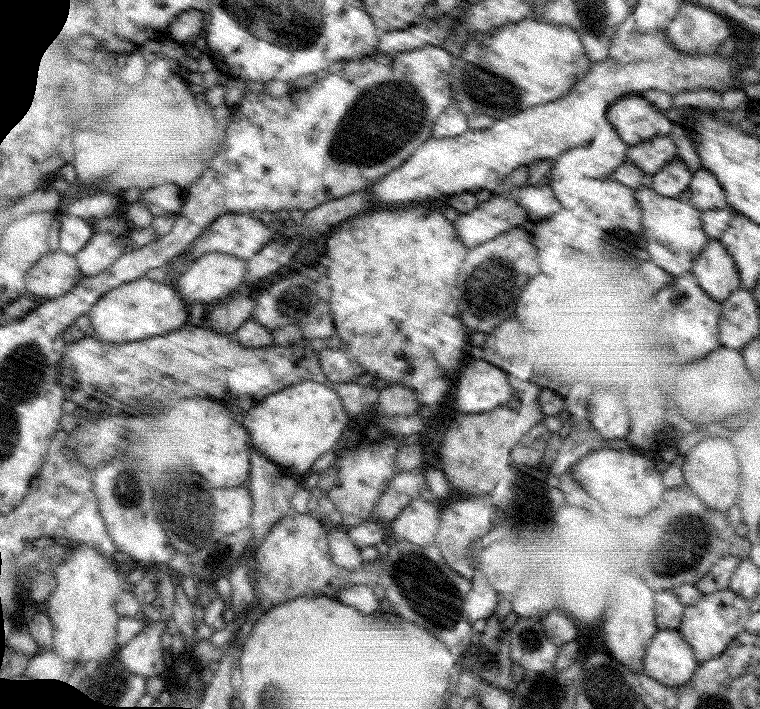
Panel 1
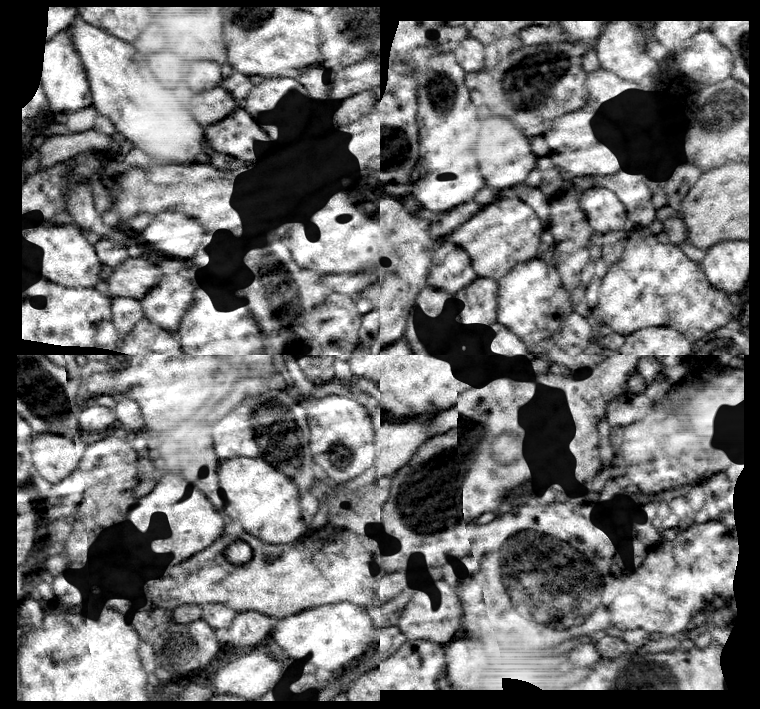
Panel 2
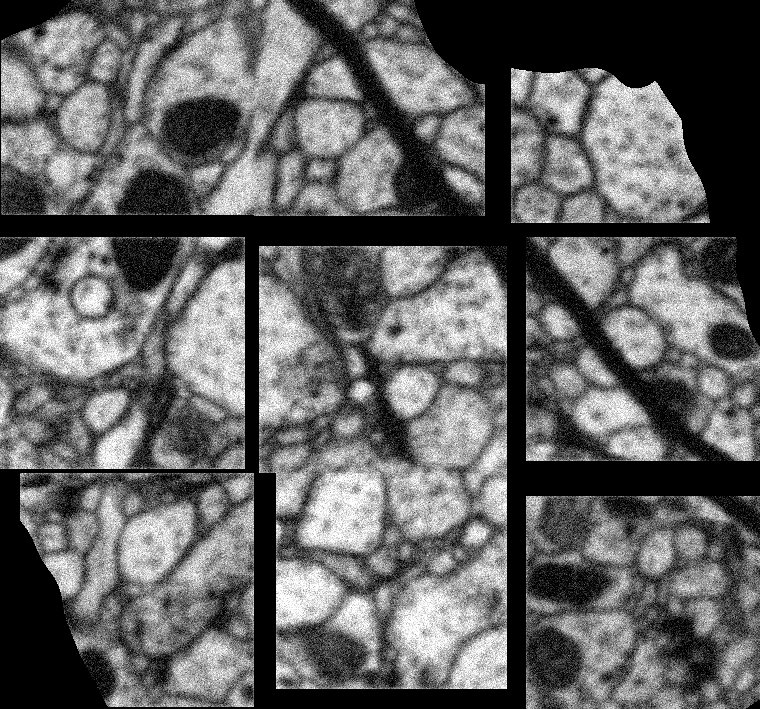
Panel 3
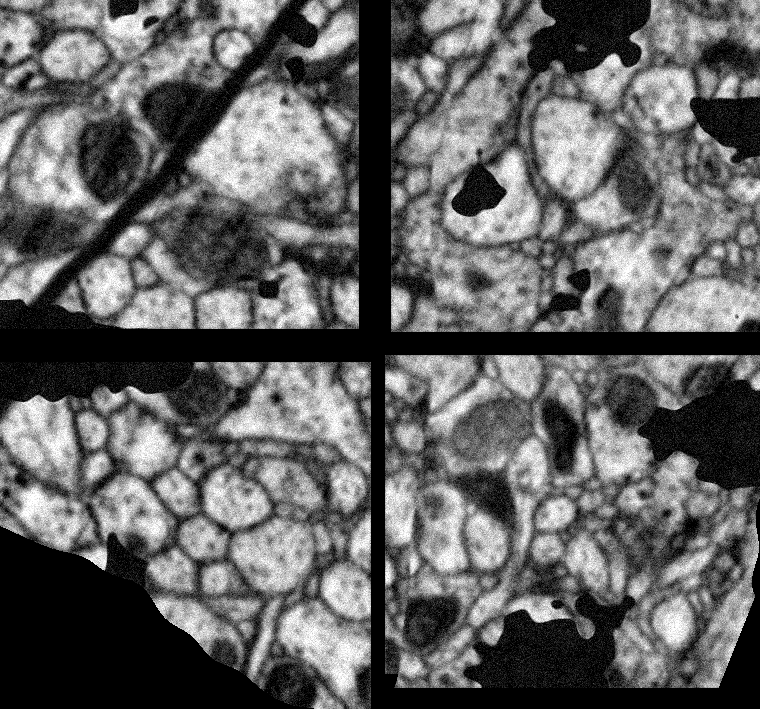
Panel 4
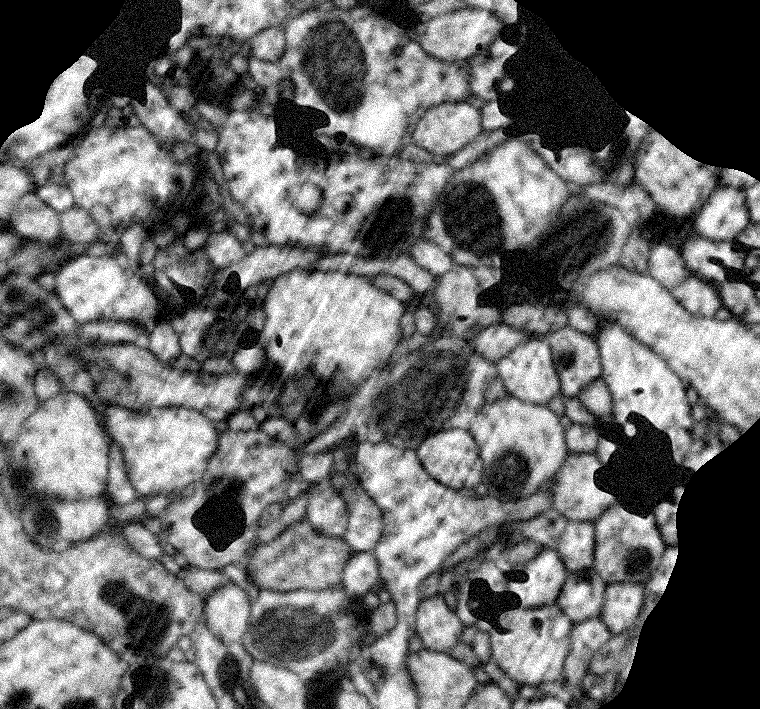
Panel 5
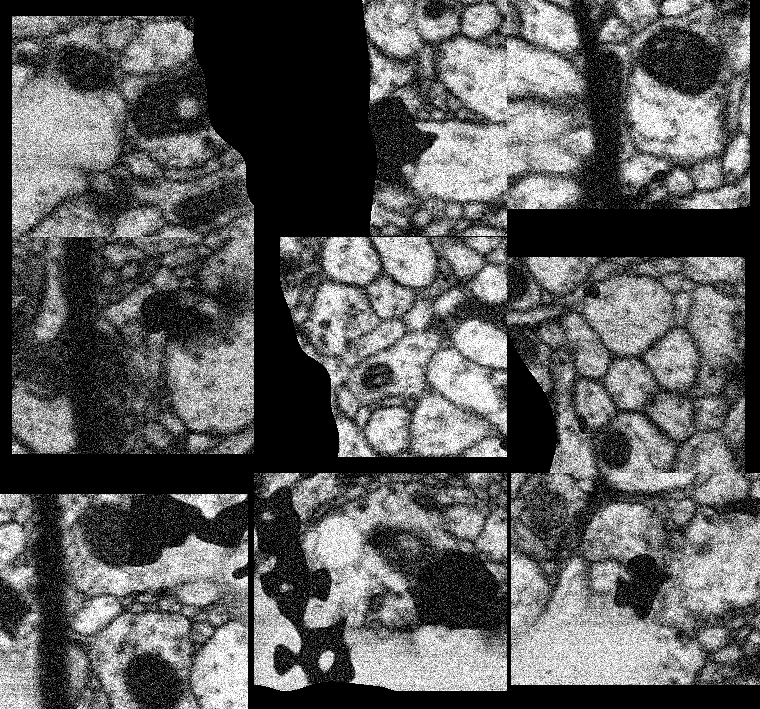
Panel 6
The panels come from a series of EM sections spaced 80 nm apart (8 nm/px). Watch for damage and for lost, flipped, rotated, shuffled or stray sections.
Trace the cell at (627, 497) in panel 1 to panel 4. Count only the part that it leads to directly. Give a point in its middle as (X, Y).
(391, 516)

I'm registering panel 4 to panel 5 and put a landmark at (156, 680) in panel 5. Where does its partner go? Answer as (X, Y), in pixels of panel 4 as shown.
(622, 396)

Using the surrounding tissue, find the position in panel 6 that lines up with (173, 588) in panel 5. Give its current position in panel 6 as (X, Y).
(123, 581)

